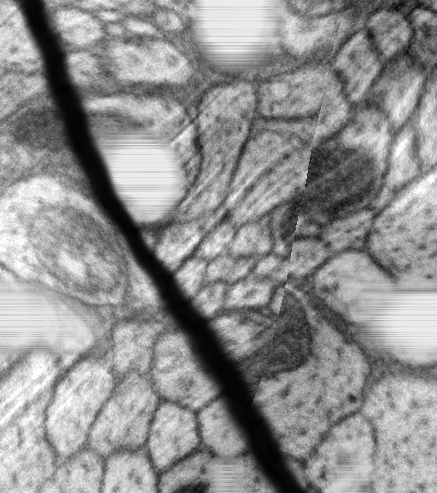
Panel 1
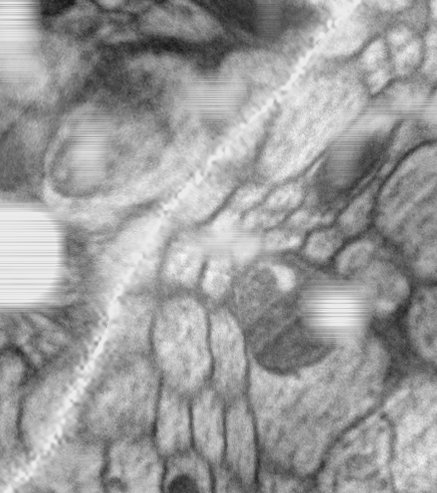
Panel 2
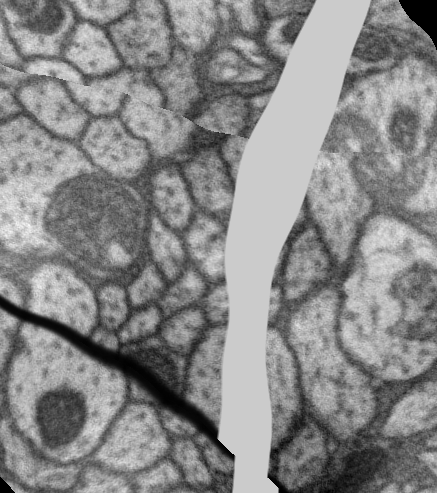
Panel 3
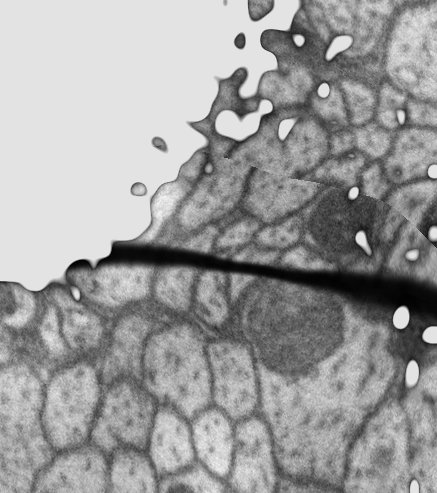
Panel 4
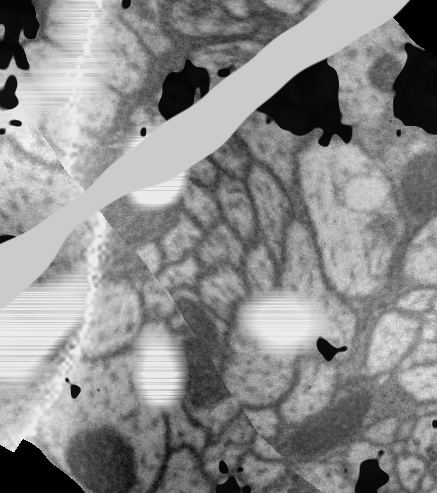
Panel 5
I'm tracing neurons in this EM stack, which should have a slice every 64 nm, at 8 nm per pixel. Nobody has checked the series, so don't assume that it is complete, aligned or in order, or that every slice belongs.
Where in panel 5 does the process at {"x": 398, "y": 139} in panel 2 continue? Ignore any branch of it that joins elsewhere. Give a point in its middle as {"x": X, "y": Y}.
{"x": 181, "y": 431}

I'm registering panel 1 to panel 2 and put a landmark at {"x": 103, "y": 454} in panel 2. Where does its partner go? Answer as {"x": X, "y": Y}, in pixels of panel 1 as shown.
{"x": 100, "y": 481}

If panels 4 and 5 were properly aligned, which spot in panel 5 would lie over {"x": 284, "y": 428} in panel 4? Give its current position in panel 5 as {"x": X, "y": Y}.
{"x": 38, "y": 183}

